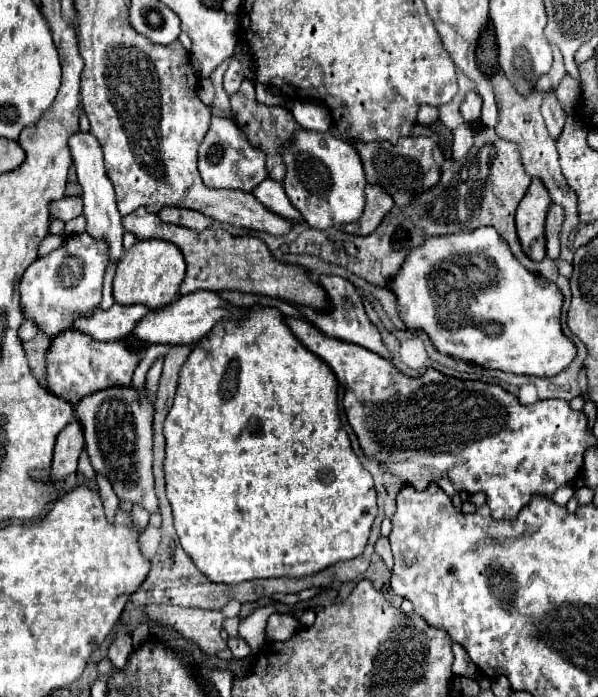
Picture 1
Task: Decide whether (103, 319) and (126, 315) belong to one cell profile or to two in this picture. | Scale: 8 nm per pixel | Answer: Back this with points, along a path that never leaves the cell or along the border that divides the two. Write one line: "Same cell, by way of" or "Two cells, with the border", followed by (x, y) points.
Same cell, by way of (115, 320)

